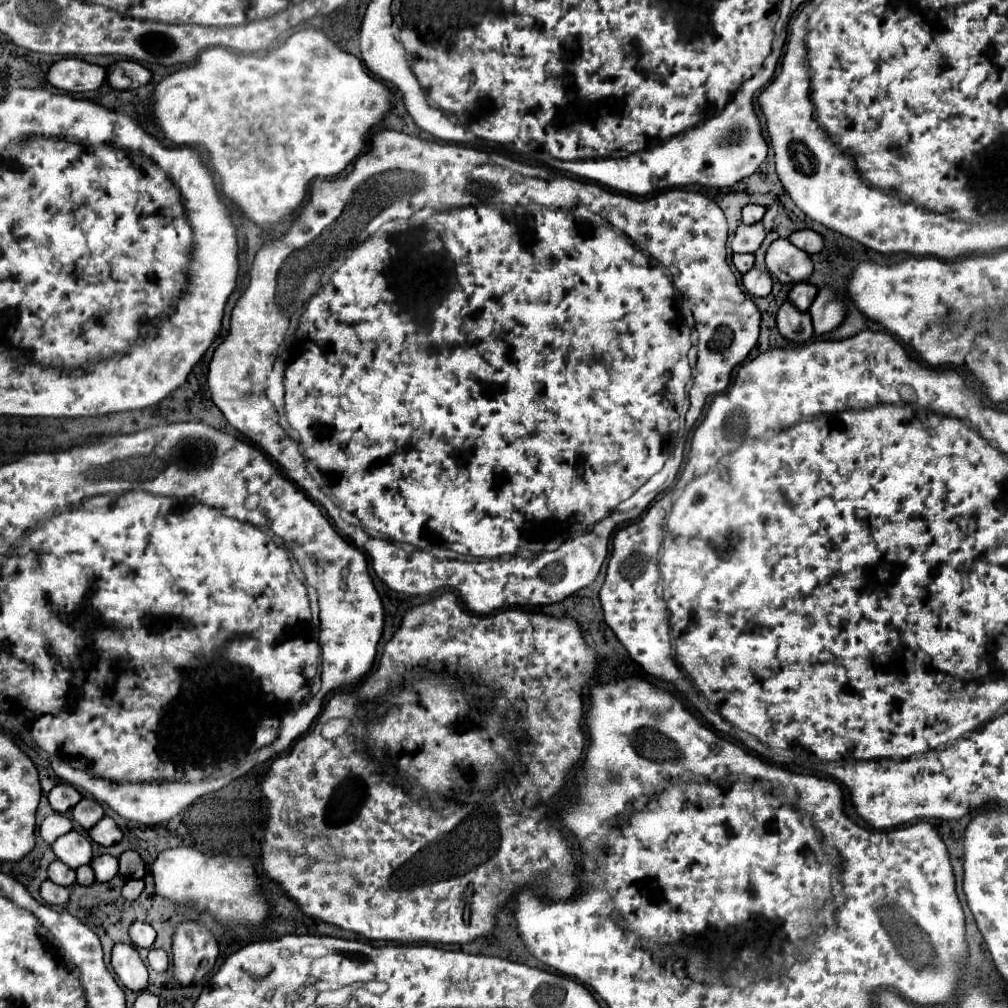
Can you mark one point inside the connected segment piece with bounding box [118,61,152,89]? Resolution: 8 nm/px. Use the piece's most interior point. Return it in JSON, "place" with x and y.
{"place":[138,73]}

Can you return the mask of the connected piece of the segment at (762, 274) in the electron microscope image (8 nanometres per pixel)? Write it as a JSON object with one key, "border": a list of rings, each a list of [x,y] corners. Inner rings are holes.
{"border":[[[754,267],[748,273],[744,273],[742,285],[746,287],[746,291],[750,295],[754,295],[754,297],[766,297],[772,291],[772,277],[766,271],[758,271]]]}

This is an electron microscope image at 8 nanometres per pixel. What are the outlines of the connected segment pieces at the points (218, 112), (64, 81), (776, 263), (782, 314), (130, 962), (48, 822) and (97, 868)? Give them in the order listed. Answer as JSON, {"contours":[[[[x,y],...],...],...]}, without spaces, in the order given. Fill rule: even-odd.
{"contours":[[[[304,27],[304,29],[296,31],[292,37],[288,37],[288,41],[284,45],[268,51],[262,57],[230,53],[226,49],[212,55],[212,49],[206,49],[200,53],[200,57],[194,65],[172,73],[162,83],[158,83],[158,87],[154,91],[154,115],[156,115],[156,121],[158,121],[164,137],[168,141],[172,141],[174,145],[204,145],[210,151],[211,171],[219,181],[220,191],[224,198],[238,203],[242,207],[244,215],[250,217],[254,223],[258,223],[262,229],[270,229],[276,223],[280,223],[286,215],[290,215],[304,201],[304,195],[306,195],[312,179],[330,179],[330,177],[340,175],[360,155],[368,131],[386,115],[386,111],[390,109],[390,103],[392,103],[392,93],[386,89],[384,83],[380,83],[376,77],[372,77],[368,73],[368,69],[362,65],[360,59],[342,51],[320,29],[312,29],[312,27]]],[[[62,59],[54,63],[48,71],[48,81],[70,93],[84,93],[98,89],[106,79],[106,69],[100,65],[86,63],[82,59]]],[[[776,239],[766,253],[766,269],[780,283],[808,281],[814,263],[808,253],[794,247],[788,239]]],[[[788,301],[780,307],[776,321],[778,321],[780,335],[792,343],[806,343],[814,337],[812,321],[810,321],[808,313],[800,313]]],[[[116,945],[112,949],[112,961],[110,961],[114,973],[118,975],[120,983],[128,987],[134,993],[142,993],[148,985],[148,969],[144,967],[136,947],[132,945]]],[[[60,813],[46,817],[44,823],[40,825],[40,835],[48,845],[54,843],[60,835],[66,835],[68,831],[72,831],[72,821]]],[[[100,855],[96,857],[90,867],[96,873],[96,881],[108,881],[118,875],[118,859],[112,855]]]]}

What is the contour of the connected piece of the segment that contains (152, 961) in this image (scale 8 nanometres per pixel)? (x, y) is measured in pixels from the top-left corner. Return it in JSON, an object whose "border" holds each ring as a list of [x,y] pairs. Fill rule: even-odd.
{"border":[[[150,949],[148,953],[148,965],[158,971],[158,973],[164,973],[168,969],[168,955],[164,949]]]}

